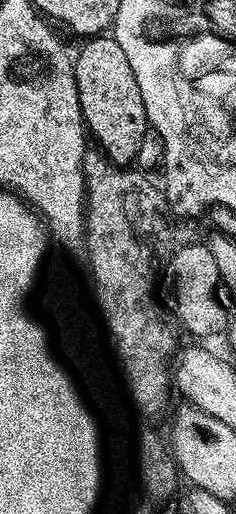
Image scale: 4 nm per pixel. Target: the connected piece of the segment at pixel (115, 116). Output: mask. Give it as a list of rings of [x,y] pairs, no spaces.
[[[102,34],[84,41],[72,57],[75,84],[78,86],[79,106],[88,135],[97,139],[96,147],[106,160],[118,166],[129,166],[145,144],[145,128],[150,127],[139,94],[139,82],[127,62],[127,55],[119,46],[119,39]]]

